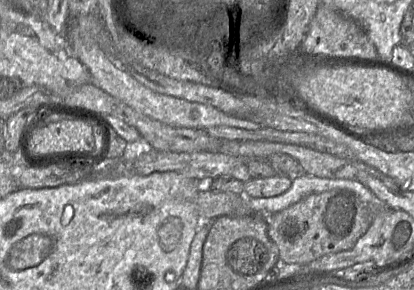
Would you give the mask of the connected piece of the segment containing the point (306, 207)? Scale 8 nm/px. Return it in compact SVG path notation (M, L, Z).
M347 190L312 194L287 209L267 215L269 237L279 249L282 264L308 264L324 255L351 249L370 227L374 213Z

